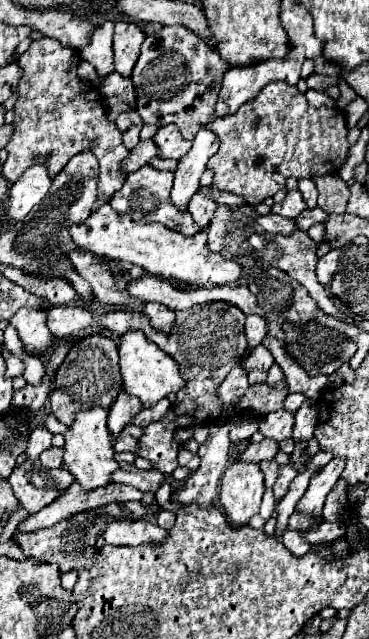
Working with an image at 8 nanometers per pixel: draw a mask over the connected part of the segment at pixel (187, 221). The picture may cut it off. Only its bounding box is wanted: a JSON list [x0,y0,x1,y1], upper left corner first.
[110,165,201,235]

